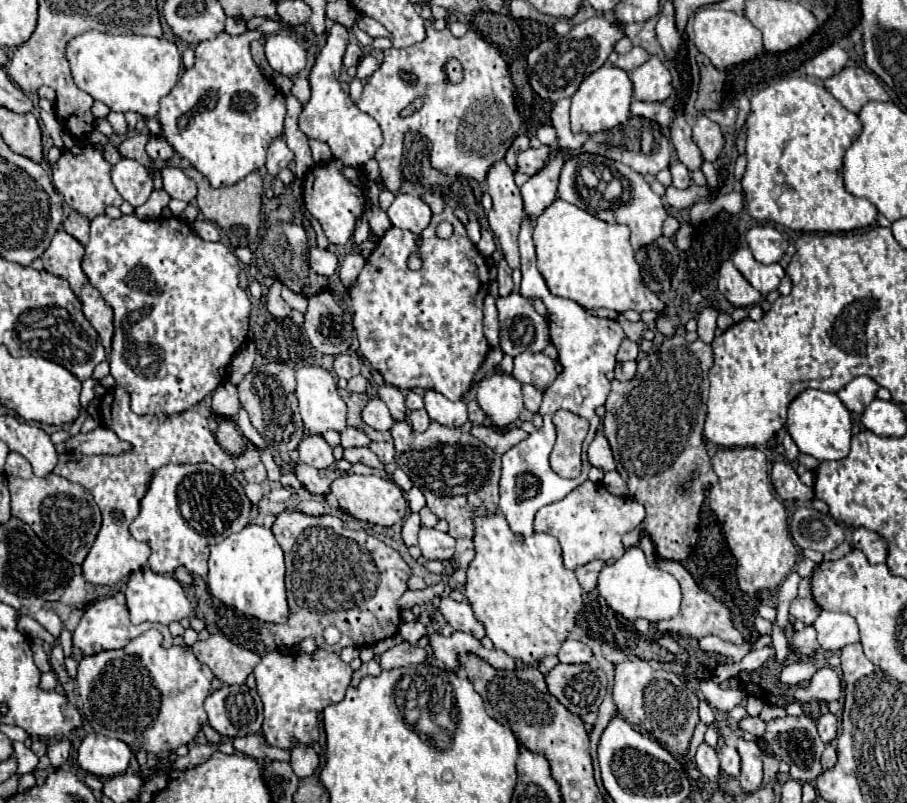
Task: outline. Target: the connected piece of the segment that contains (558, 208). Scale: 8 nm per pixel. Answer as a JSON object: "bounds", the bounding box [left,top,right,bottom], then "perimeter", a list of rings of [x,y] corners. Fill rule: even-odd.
{"bounds":[534,199,666,313],"perimeter":[[[556,199],[536,219],[534,245],[538,271],[544,275],[552,295],[572,299],[588,311],[606,307],[618,313],[624,313],[626,309],[652,309],[664,313],[666,303],[642,285],[640,267],[634,259],[630,231],[626,225],[600,221],[572,203]]]}

